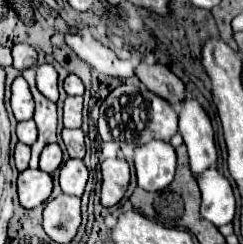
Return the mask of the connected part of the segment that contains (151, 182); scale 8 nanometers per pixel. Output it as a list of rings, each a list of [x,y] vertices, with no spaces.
[[[150,141],[134,151],[138,185],[146,191],[162,191],[174,179],[176,151],[166,141]]]

